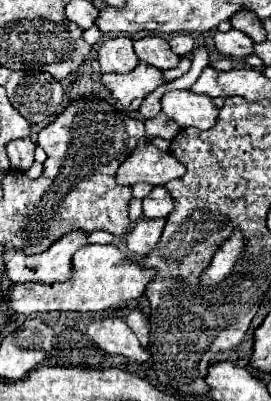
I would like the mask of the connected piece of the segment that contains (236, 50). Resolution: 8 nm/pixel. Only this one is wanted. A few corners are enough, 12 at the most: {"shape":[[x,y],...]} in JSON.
{"shape":[[240,30],[216,32],[218,52],[232,58],[252,54],[252,38]]}

